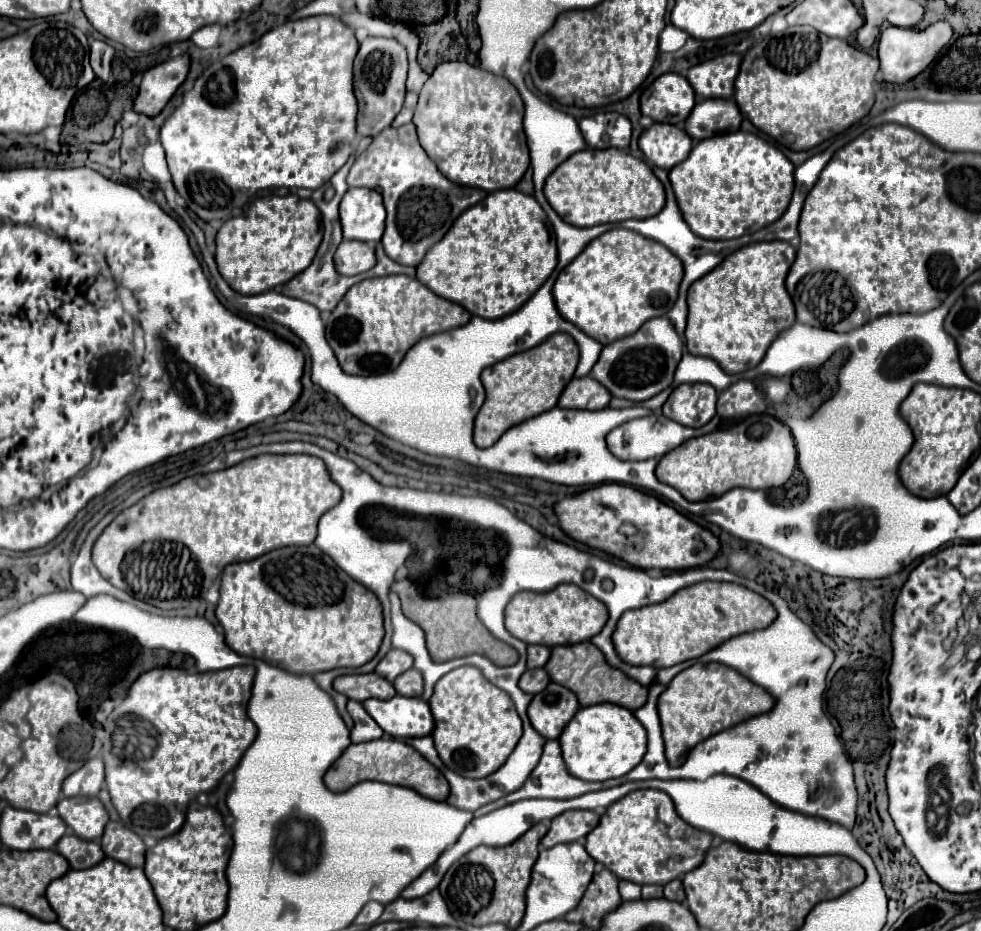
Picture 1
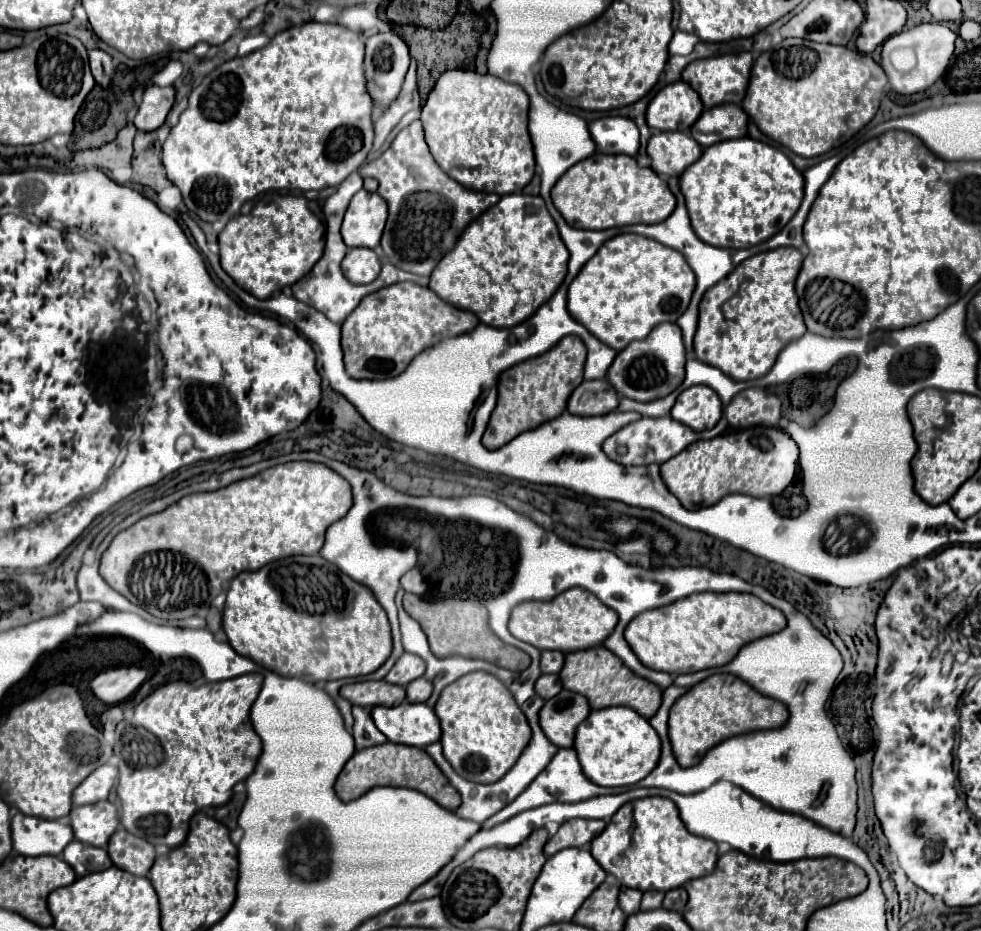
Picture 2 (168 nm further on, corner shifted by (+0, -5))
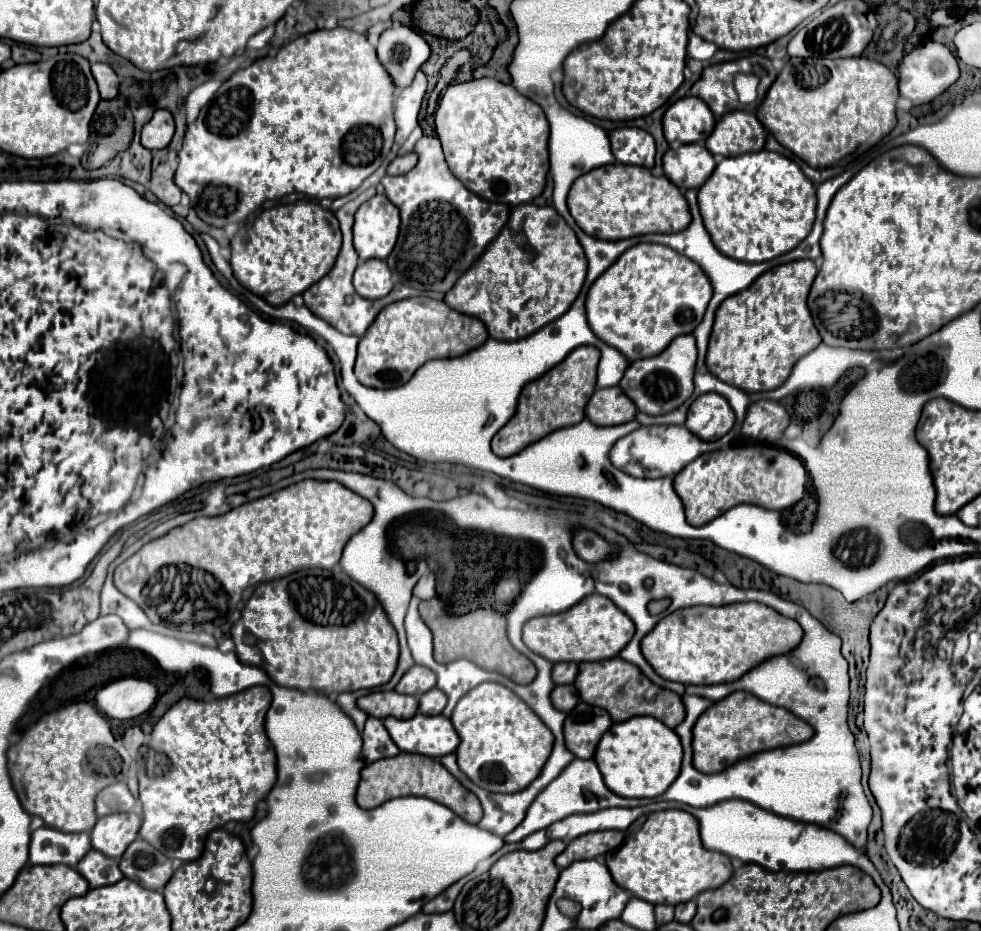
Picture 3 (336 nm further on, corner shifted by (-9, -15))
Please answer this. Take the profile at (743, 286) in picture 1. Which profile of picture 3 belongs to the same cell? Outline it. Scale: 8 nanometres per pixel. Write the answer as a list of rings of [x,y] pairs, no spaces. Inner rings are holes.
[[[797,260],[763,272],[749,288],[721,302],[707,348],[707,368],[719,380],[745,392],[779,388],[793,364],[817,348],[821,336],[807,308],[807,294],[817,276],[811,260]]]

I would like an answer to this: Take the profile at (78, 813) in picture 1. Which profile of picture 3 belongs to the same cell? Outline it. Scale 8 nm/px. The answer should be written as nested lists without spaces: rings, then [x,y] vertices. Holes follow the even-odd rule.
[[[109,814],[97,820],[91,836],[91,846],[105,856],[119,858],[125,848],[135,840],[141,826],[141,818],[137,814]]]

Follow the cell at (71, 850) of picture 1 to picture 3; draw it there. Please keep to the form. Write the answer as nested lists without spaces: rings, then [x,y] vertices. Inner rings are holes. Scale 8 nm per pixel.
[[[89,850],[77,864],[79,874],[89,882],[91,888],[107,886],[113,882],[119,882],[123,878],[119,870],[119,860],[103,856],[97,850]]]

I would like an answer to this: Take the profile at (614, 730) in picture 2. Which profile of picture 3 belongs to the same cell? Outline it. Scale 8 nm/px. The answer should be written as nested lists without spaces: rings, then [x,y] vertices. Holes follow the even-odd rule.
[[[633,716],[613,724],[595,748],[595,762],[611,792],[625,798],[655,798],[663,794],[681,768],[679,736],[653,716]]]

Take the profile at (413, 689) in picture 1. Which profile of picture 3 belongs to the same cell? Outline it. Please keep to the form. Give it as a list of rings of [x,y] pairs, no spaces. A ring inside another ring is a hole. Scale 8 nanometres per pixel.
[[[431,688],[419,698],[419,712],[421,714],[441,714],[445,704],[447,704],[445,694],[439,688]]]

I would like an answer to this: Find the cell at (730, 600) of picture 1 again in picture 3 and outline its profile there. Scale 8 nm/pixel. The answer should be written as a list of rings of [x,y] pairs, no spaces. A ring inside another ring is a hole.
[[[761,602],[727,606],[691,606],[665,616],[643,640],[641,652],[653,670],[681,684],[721,684],[741,678],[759,662],[791,652],[803,638],[803,628]]]

